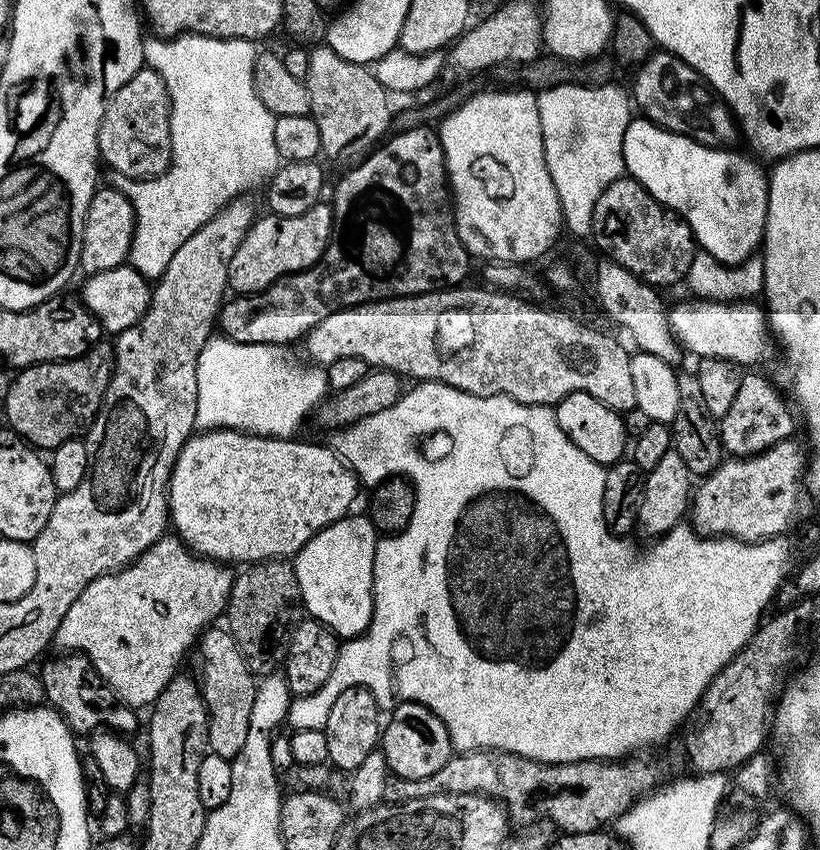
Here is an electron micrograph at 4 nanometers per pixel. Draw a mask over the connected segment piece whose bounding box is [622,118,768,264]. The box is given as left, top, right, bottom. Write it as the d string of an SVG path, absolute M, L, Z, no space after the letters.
M632 118L630 120L629 125L626 126L624 141L622 142L622 154L624 155L624 166L627 175L631 176L633 180L637 180L655 200L662 202L668 208L674 209L679 216L683 216L686 223L692 227L697 245L703 251L709 252L714 258L718 258L718 262L722 262L723 264L741 264L742 261L747 260L749 256L753 255L761 247L764 238L764 220L768 217L768 176L764 174L760 176L759 166L752 164L750 157L743 156L740 152L732 152L736 150L733 150L731 147L711 148L690 139L680 142L684 144L668 144L670 133L666 129L659 128L657 124L652 123L647 118L639 119Z

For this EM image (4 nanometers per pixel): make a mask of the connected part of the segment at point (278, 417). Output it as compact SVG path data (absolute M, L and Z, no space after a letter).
M223 334L204 343L196 363L198 398L195 424L199 431L235 428L249 434L271 434L276 438L297 435L304 415L321 399L322 380L304 364L296 364L293 349L283 344L239 344Z

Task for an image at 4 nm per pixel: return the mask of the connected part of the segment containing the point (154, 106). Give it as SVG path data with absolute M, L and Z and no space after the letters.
M150 67L139 68L117 92L109 95L102 114L102 122L98 126L98 150L100 160L113 168L116 176L126 176L129 180L150 180L153 176L160 176L172 163L172 143L170 142L170 114L172 103L166 90L166 82L162 74L158 74Z

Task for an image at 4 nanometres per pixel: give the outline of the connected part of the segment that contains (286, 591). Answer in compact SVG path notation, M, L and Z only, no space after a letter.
M261 561L235 575L225 609L226 626L249 663L282 664L291 659L291 645L297 642L295 633L305 616L296 569L289 561Z

